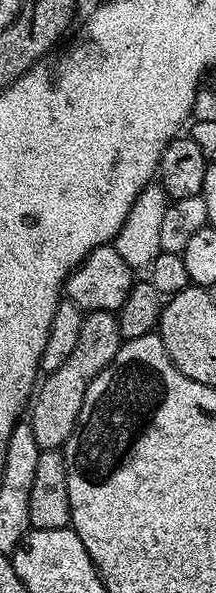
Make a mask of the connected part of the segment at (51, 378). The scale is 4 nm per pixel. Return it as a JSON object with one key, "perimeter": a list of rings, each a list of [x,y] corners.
{"perimeter":[[[92,311],[83,318],[80,338],[76,341],[76,349],[72,349],[72,357],[68,357],[68,361],[64,361],[60,369],[49,372],[37,384],[36,394],[28,411],[28,422],[38,448],[42,451],[65,448],[68,437],[72,437],[76,429],[76,421],[80,417],[80,409],[88,393],[88,385],[92,385],[94,378],[114,360],[123,342],[115,312]]]}

